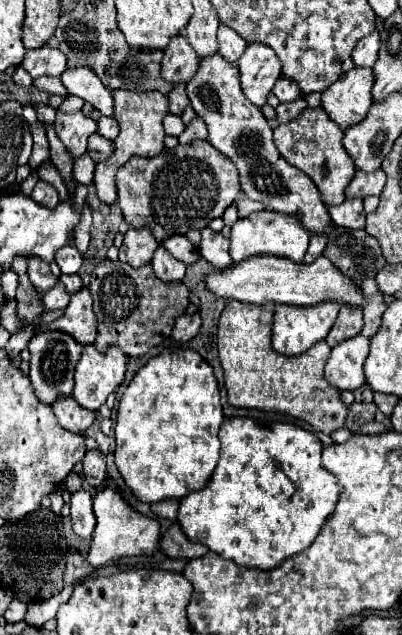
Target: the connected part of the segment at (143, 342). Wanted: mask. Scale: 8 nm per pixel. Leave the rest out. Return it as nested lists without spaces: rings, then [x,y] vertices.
[[[109,258],[95,266],[93,278],[89,282],[89,290],[93,294],[93,310],[95,310],[95,316],[99,320],[95,348],[99,352],[105,352],[109,346],[119,346],[127,356],[143,356],[153,346],[167,340],[173,332],[175,320],[179,316],[183,316],[187,306],[191,304],[191,300],[189,300],[191,290],[183,282],[163,282],[163,280],[159,280],[153,274],[151,264],[145,264],[141,268],[131,268],[129,264],[123,264],[119,260],[111,262]]]

